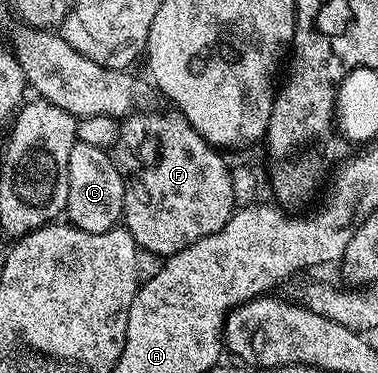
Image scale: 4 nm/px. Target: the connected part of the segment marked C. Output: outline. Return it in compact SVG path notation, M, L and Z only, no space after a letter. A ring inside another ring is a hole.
M76 140L69 154L69 199L65 217L81 231L104 233L116 228L123 216L123 180L106 149L89 147Z

